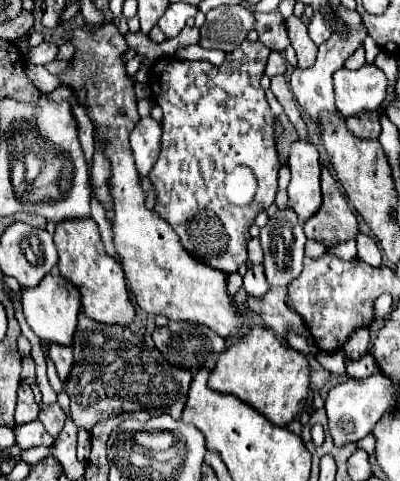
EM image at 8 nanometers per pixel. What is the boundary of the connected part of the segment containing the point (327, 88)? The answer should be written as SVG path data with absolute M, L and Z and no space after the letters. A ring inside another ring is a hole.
M350 29L350 41L346 41L346 45L338 45L338 37L330 37L328 41L322 43L322 47L318 47L318 57L316 63L308 69L294 69L294 73L290 75L290 89L296 97L296 101L300 103L300 107L312 115L312 121L316 121L318 125L322 125L320 121L320 113L338 113L336 105L334 105L334 91L332 91L332 75L334 71L338 71L342 67L342 63L346 61L346 57L350 57L364 41L366 37L366 29Z

